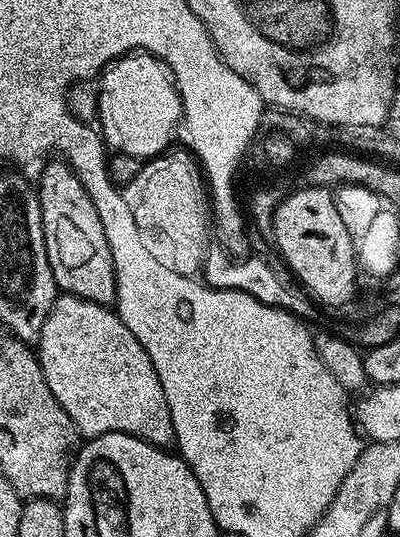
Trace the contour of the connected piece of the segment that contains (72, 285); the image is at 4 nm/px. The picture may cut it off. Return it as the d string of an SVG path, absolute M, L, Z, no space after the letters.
M54 157L39 176L37 196L41 199L47 261L51 261L51 273L58 288L66 295L112 304L117 298L117 270L111 257L107 233L103 233L103 221L87 189L83 189L83 181L79 181L69 163Z

